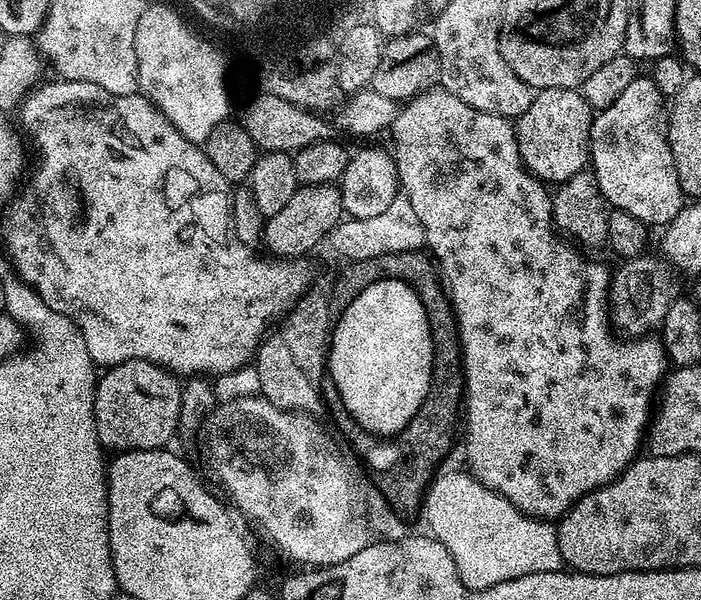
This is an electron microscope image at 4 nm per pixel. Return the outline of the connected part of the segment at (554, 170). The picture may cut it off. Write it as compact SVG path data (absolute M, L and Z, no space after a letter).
M541 88L533 95L530 110L515 121L518 150L525 168L545 185L559 186L585 171L590 164L594 111L580 90Z

